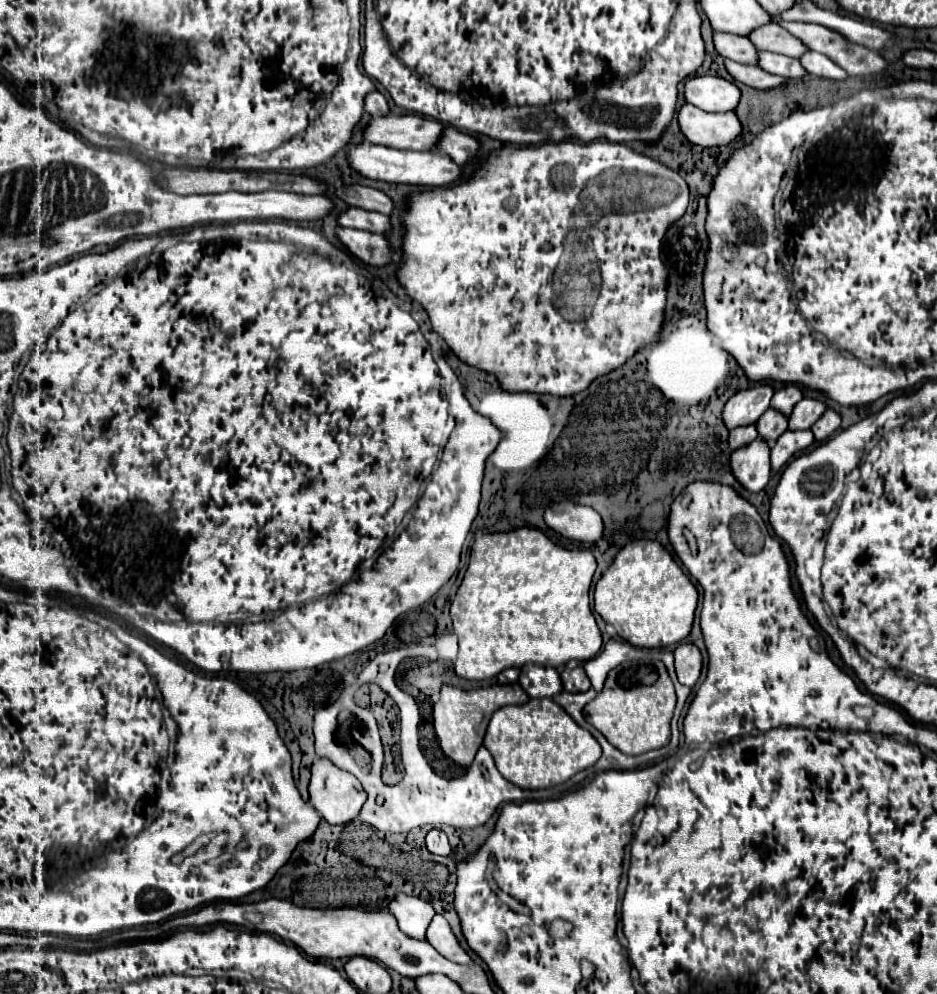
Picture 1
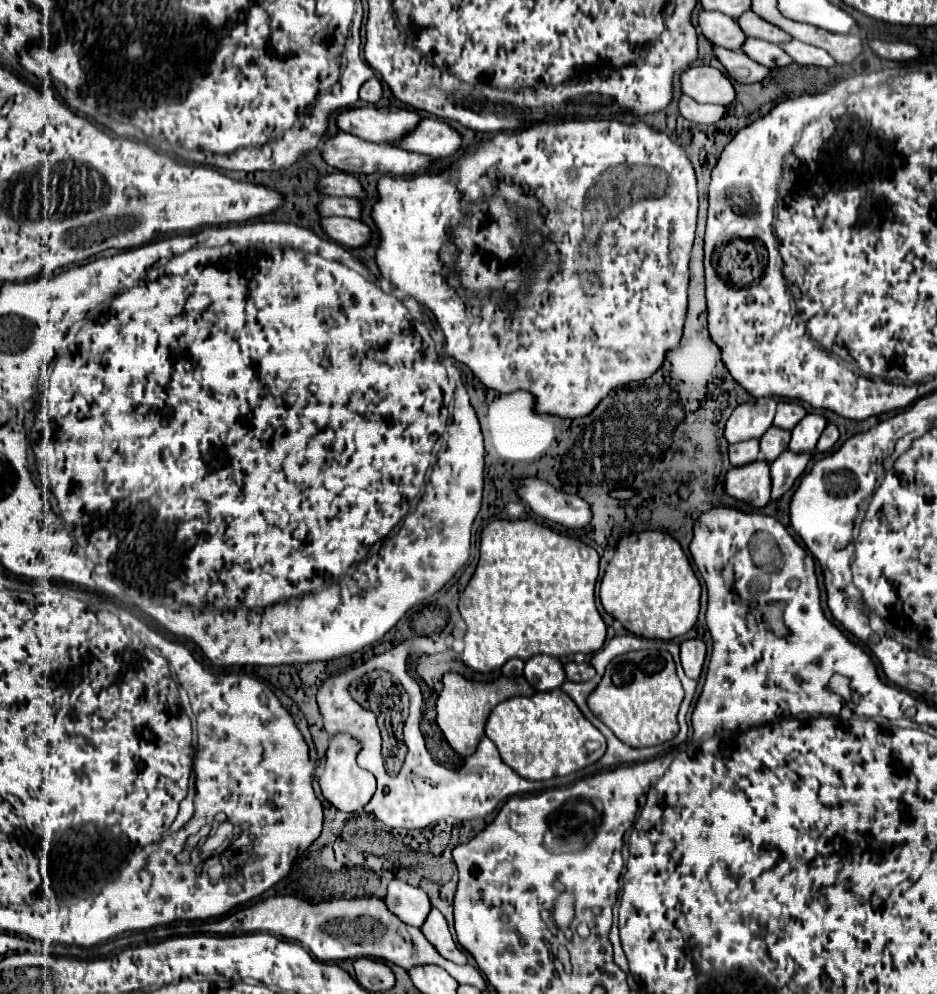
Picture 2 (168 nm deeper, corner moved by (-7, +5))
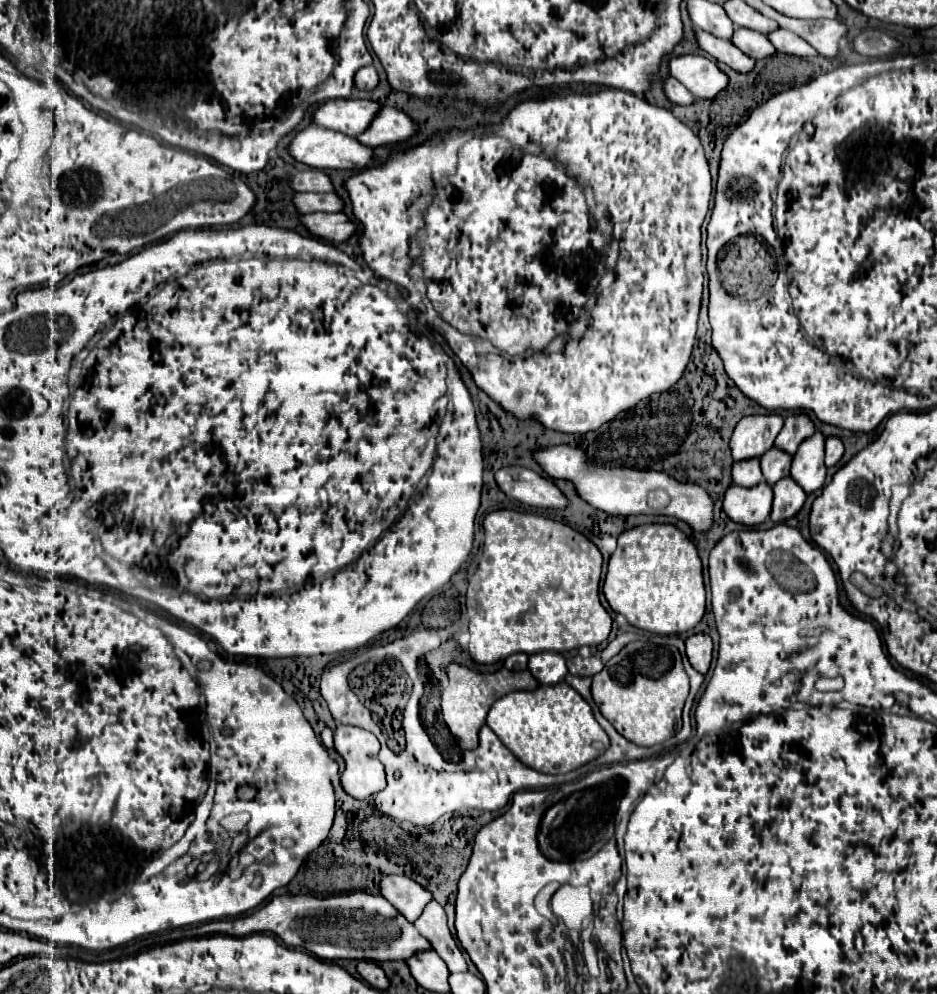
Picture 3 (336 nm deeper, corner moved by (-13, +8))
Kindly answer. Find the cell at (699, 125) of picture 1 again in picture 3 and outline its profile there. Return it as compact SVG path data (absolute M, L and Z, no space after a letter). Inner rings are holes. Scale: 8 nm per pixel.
M674 77L666 79L664 91L666 91L666 97L668 97L672 103L676 103L676 105L692 105L692 103L696 101L694 95L692 95L680 81L676 81Z

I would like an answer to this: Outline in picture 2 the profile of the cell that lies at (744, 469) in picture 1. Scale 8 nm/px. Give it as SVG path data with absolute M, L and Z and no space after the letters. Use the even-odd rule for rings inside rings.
M762 460L742 468L732 468L726 474L724 490L738 502L764 508L770 502L770 466Z

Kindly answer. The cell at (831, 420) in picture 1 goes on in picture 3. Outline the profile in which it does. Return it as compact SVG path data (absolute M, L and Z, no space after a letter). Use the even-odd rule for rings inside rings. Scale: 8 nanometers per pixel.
M836 435L828 437L826 439L826 467L836 465L840 461L842 453L844 453L844 445L842 445L840 437L836 437Z

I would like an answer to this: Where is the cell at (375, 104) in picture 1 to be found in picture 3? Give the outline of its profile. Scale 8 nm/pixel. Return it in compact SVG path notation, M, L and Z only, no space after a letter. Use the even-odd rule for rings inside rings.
M368 65L368 67L362 67L362 69L356 73L354 81L356 81L356 87L358 87L360 91L372 91L372 89L378 87L380 77L378 77L376 69L374 69L372 65Z

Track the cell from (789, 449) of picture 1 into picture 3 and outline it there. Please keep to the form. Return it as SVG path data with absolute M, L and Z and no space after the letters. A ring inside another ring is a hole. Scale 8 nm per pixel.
M782 477L772 489L774 489L774 503L770 519L774 523L790 519L804 505L806 493L800 485L796 485L796 481L792 481L792 477Z

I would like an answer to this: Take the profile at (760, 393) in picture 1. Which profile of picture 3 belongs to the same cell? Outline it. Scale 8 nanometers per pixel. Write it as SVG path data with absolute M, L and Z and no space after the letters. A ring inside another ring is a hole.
M778 413L742 417L734 427L730 439L732 457L740 461L748 457L760 457L762 453L766 453L774 445L774 439L780 433L782 423L784 419Z

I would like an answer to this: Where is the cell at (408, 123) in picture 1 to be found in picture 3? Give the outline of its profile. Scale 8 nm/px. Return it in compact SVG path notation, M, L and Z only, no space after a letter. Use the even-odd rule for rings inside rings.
M332 99L314 113L314 123L358 137L370 127L380 109L382 105L370 99Z

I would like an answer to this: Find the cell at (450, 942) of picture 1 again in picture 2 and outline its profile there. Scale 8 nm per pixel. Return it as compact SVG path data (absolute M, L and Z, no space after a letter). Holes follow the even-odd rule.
M432 908L430 916L424 920L420 930L426 936L426 940L440 952L440 956L444 956L446 960L450 960L454 964L466 964L466 954L452 940L452 934L448 930L448 924L446 924L442 912Z

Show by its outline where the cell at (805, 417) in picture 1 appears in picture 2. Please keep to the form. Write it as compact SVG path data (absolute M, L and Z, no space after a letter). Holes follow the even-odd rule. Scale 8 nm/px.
M808 414L802 418L802 422L792 430L790 450L796 454L814 454L816 442L826 428L826 420L820 414Z

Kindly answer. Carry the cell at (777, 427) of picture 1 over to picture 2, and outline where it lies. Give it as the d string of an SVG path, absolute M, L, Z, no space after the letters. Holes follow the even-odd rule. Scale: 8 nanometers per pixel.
M770 428L762 438L760 438L760 452L762 452L762 460L766 460L768 464L774 462L774 458L778 458L786 446L790 442L790 432L782 430L782 428Z

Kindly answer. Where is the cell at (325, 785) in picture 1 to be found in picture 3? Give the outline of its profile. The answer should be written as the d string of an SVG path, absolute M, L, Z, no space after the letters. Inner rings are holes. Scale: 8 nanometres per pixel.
M338 725L334 731L334 747L346 763L346 769L340 777L340 785L350 797L362 801L362 799L368 799L370 795L374 795L376 791L382 791L386 787L384 767L376 759L376 753L380 751L380 743L370 731L354 727L354 725Z

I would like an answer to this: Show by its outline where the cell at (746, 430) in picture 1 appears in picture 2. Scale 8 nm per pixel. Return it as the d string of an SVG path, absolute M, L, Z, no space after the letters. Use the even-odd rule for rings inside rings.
M746 440L742 444L730 446L730 466L740 468L742 464L752 464L754 460L760 460L760 440Z

